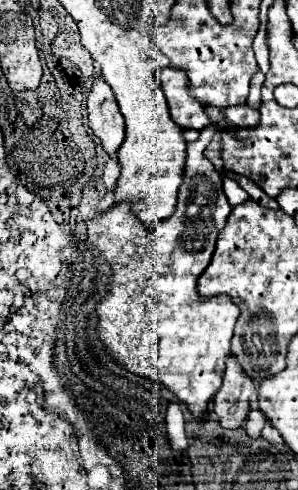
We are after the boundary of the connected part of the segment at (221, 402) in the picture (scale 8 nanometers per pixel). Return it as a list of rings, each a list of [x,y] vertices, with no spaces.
[[[233,354],[227,356],[227,370],[223,376],[223,384],[215,394],[215,416],[219,418],[223,428],[239,428],[247,418],[251,408],[251,398],[257,394],[257,384],[241,372]]]

